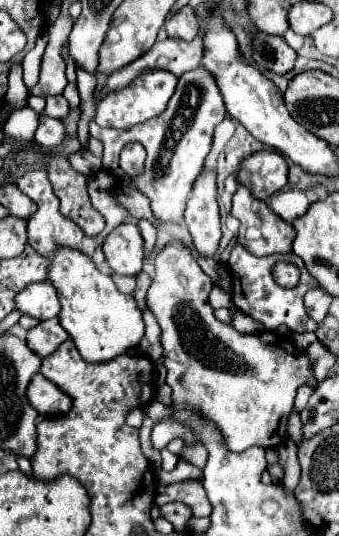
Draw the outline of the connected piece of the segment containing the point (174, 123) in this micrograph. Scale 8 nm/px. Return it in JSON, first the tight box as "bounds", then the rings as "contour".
{"bounds":[89,67,226,223],"contour":[[[198,67],[194,71],[184,73],[178,79],[176,93],[172,95],[164,113],[146,121],[144,125],[136,125],[132,129],[119,130],[103,128],[93,119],[89,124],[91,137],[100,139],[104,145],[102,165],[111,172],[113,158],[119,156],[121,148],[129,141],[140,141],[148,153],[144,163],[144,173],[130,179],[130,187],[140,191],[150,199],[150,209],[160,223],[178,223],[184,217],[186,199],[192,191],[192,183],[204,167],[206,155],[210,153],[212,131],[226,117],[226,107],[222,95],[216,87],[214,77]]]}

